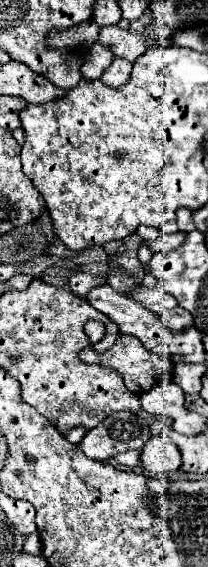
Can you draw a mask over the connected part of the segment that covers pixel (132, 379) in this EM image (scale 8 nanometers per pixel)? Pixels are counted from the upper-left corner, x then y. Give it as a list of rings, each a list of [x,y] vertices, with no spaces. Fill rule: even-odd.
[[[119,335],[119,339],[115,341],[115,345],[103,353],[96,353],[92,349],[84,349],[79,354],[80,359],[88,364],[103,365],[103,367],[111,367],[115,369],[129,391],[141,395],[149,389],[153,389],[161,377],[165,373],[169,373],[169,369],[173,369],[173,361],[169,355],[157,355],[157,353],[151,353],[151,349],[143,349],[143,345],[139,345],[139,339],[137,337],[131,337],[131,335]]]

